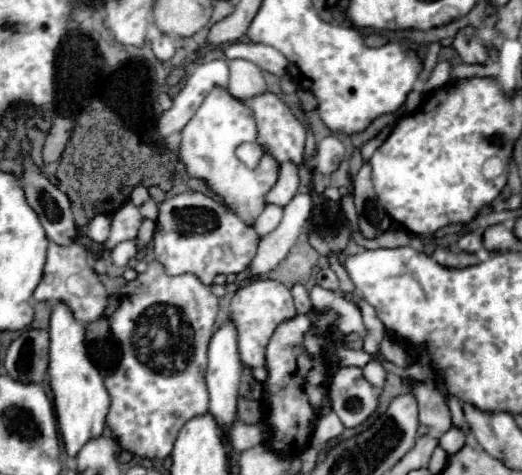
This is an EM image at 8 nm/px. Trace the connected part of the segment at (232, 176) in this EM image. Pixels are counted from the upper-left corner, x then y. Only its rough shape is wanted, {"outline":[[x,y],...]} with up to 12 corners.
{"outline":[[215,88],[181,130],[179,156],[247,224],[279,166],[255,170],[235,148],[257,136],[253,112]]}

